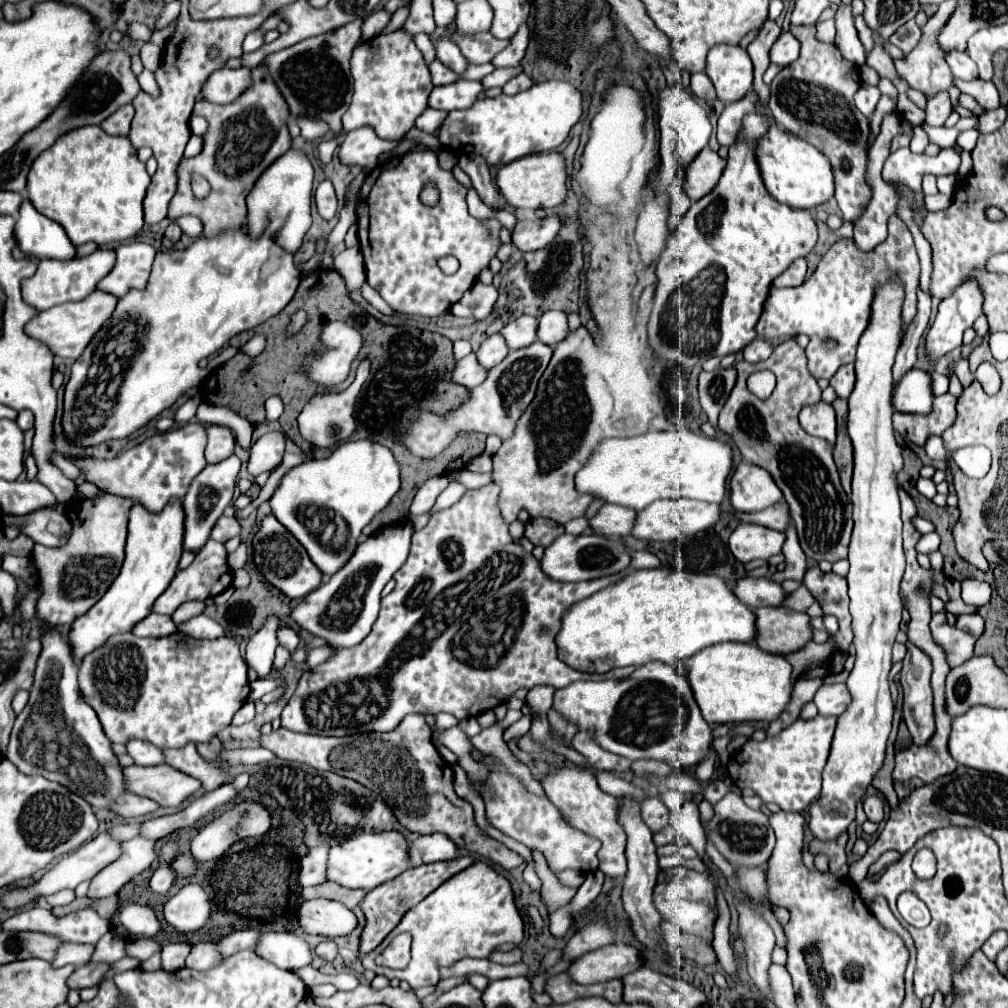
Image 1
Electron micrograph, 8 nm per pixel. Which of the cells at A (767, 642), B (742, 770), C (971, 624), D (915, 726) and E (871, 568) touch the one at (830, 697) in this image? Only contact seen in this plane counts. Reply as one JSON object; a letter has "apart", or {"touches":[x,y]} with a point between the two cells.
{"A":"apart","B":{"touches":[827,716]},"C":"apart","D":"apart","E":{"touches":[849,696]}}

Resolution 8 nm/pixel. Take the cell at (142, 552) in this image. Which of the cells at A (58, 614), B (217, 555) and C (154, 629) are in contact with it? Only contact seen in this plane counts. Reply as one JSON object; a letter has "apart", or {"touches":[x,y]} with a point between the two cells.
{"A":{"touches":[118,572]},"B":{"touches":[163,591]},"C":{"touches":[139,621]}}

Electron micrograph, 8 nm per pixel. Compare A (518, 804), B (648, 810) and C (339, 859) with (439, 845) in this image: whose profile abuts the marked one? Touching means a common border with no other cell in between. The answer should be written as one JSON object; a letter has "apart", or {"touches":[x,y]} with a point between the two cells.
{"A":"apart","B":"apart","C":{"touches":[407,855]}}

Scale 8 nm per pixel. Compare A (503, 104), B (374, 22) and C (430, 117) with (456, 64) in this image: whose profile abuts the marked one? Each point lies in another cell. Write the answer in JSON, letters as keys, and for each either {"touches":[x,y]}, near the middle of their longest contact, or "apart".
{"A":"apart","B":"apart","C":"apart"}

